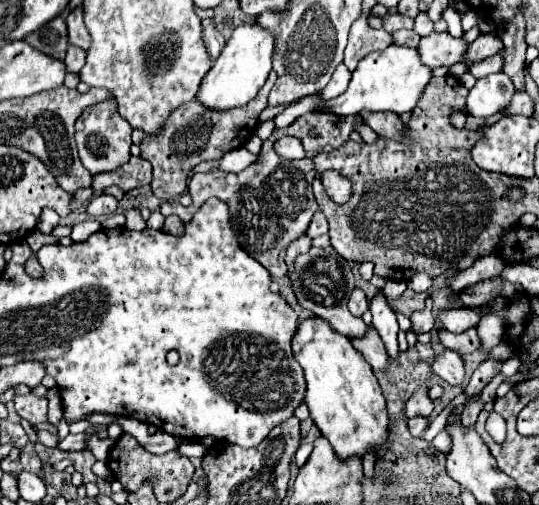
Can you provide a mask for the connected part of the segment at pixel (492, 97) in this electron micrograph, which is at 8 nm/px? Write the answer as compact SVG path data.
M504 72L488 74L476 82L466 100L466 110L472 116L488 118L512 102L516 88Z

